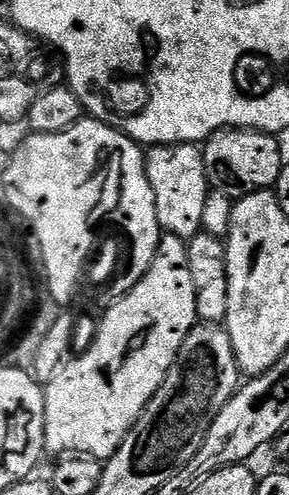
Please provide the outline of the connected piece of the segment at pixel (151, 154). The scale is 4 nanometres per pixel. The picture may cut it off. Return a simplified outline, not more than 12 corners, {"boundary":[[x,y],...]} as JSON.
{"boundary":[[153,145],[144,158],[164,233],[202,230],[204,151]]}

